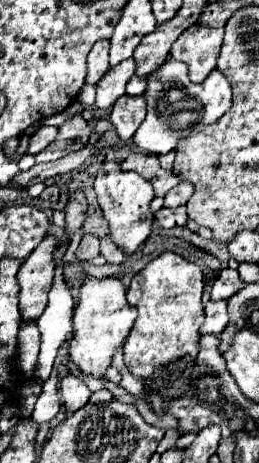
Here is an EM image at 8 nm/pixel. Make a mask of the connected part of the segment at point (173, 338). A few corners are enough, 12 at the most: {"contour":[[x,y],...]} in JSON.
{"contour":[[171,251],[127,301],[123,343],[137,379],[197,355],[203,273]]}

